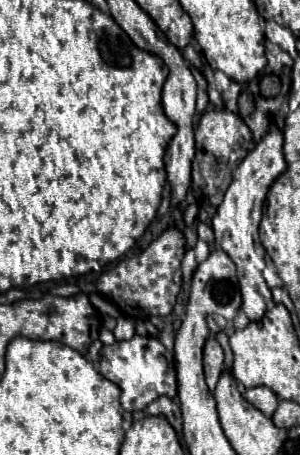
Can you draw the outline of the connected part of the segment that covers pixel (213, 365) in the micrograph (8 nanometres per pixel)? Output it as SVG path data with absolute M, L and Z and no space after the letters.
M208 337L204 345L204 375L210 393L214 393L216 381L222 371L224 371L224 351L214 337Z

